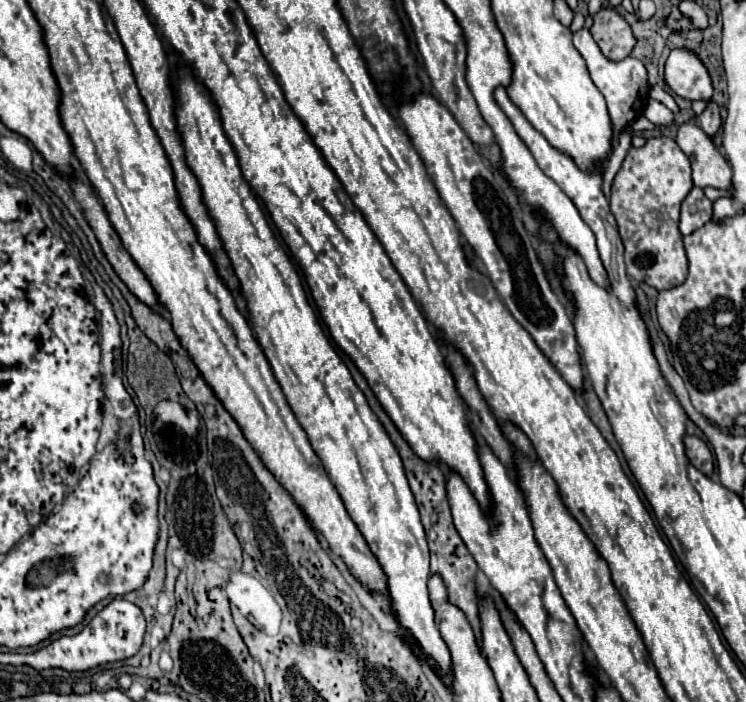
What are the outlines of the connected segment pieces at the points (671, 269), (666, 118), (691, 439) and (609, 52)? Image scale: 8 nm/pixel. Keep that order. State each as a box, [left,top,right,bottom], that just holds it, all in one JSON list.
[[610,138,692,290],[644,100,674,126],[684,436,714,476],[590,8,636,60]]

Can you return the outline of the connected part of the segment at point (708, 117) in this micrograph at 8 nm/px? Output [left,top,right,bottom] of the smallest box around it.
[698,102,722,138]

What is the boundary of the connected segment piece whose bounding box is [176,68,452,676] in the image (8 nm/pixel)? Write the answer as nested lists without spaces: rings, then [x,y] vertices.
[[[186,68],[180,70],[178,76],[176,120],[186,150],[186,162],[202,186],[204,204],[224,242],[234,274],[240,280],[256,338],[264,348],[294,416],[308,434],[314,452],[344,500],[350,518],[386,574],[390,606],[406,632],[406,642],[418,648],[426,658],[432,658],[440,672],[450,676],[450,650],[440,636],[428,592],[430,558],[426,534],[400,454],[370,410],[366,396],[352,380],[350,370],[324,336],[306,300],[298,272],[276,242],[252,188],[240,172],[236,152],[220,126],[212,98],[208,98],[204,86],[200,86]]]

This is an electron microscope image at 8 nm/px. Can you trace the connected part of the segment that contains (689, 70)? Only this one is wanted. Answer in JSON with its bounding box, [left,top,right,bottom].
[664,50,712,100]

